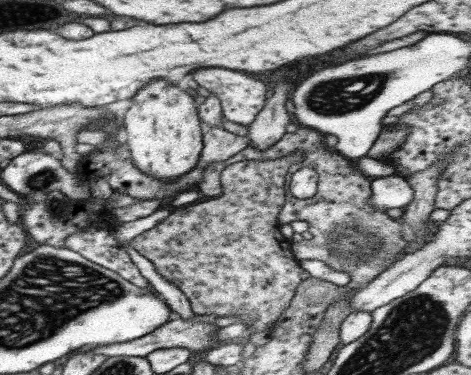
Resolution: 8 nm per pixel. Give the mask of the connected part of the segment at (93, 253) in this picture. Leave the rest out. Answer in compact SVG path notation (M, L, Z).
M88 227L85 231L65 238L65 247L81 254L86 260L111 270L138 288L149 288L148 281L139 273L126 254L124 246L104 229Z

